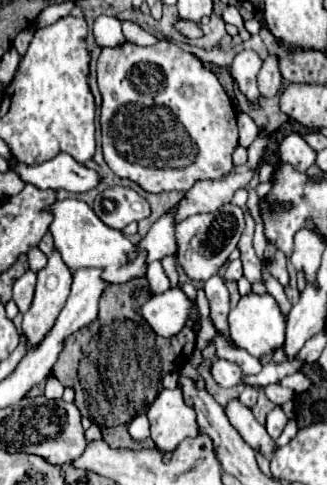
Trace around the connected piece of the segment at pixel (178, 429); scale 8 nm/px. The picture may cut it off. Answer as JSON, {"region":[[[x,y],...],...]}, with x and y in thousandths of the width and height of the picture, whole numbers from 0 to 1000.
{"region":[[[498,802],[474,831],[456,839],[462,905],[498,934],[523,934],[560,901],[596,901],[609,893],[602,856],[584,835],[560,823],[560,802]]]}

